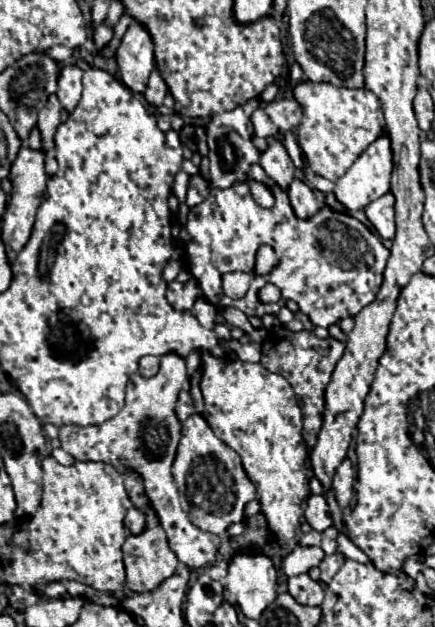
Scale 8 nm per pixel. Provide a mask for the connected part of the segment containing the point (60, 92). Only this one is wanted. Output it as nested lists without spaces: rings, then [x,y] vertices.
[[[75,60],[71,64],[67,64],[57,80],[57,92],[55,96],[59,98],[59,102],[63,104],[63,108],[71,110],[77,106],[77,102],[81,100],[83,94],[83,80],[85,76],[85,68],[81,68],[81,60]]]

